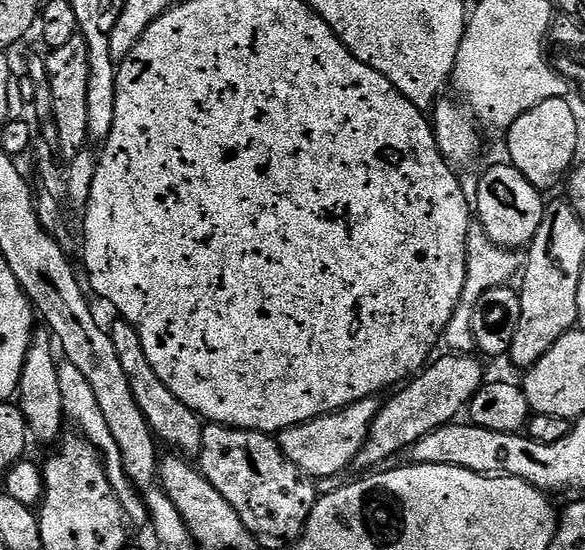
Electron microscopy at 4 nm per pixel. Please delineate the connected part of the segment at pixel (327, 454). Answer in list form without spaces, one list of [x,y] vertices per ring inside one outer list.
[[[377,396],[360,399],[348,407],[336,410],[335,413],[326,413],[323,417],[288,427],[277,434],[280,451],[311,479],[334,477],[357,460],[360,447],[366,442],[372,419],[376,419],[378,414],[379,404]]]

